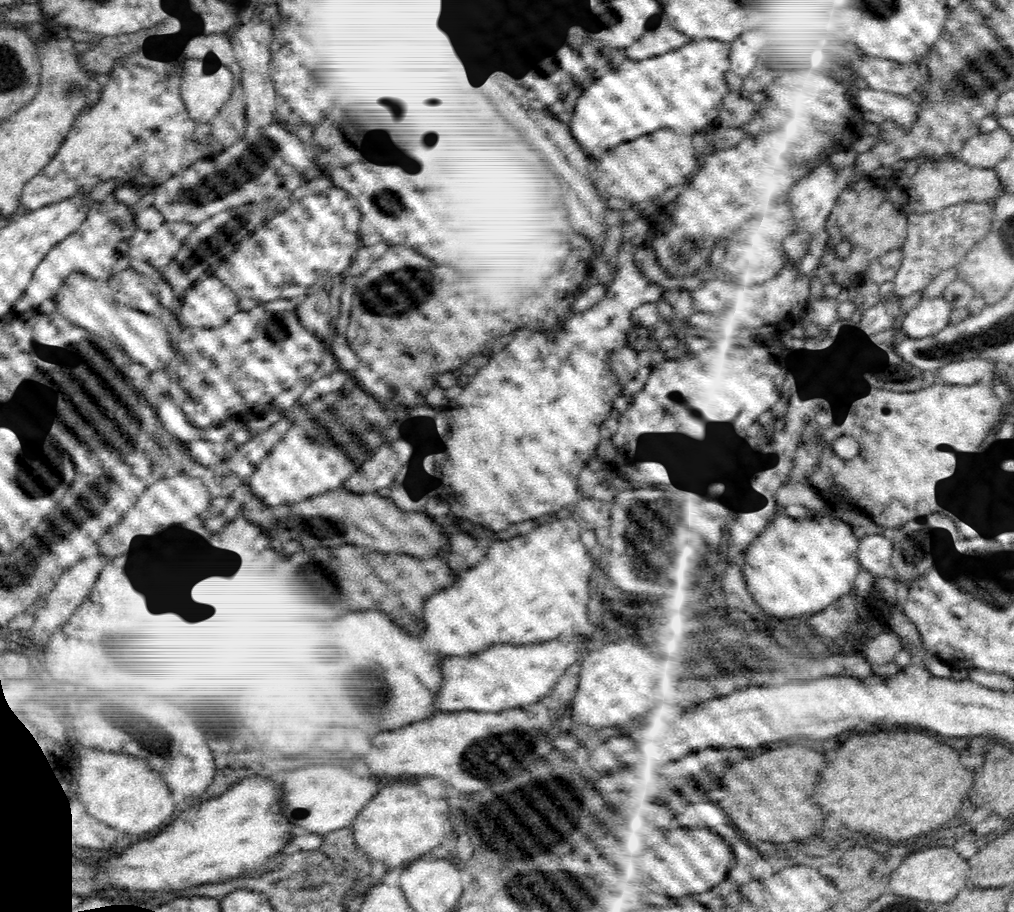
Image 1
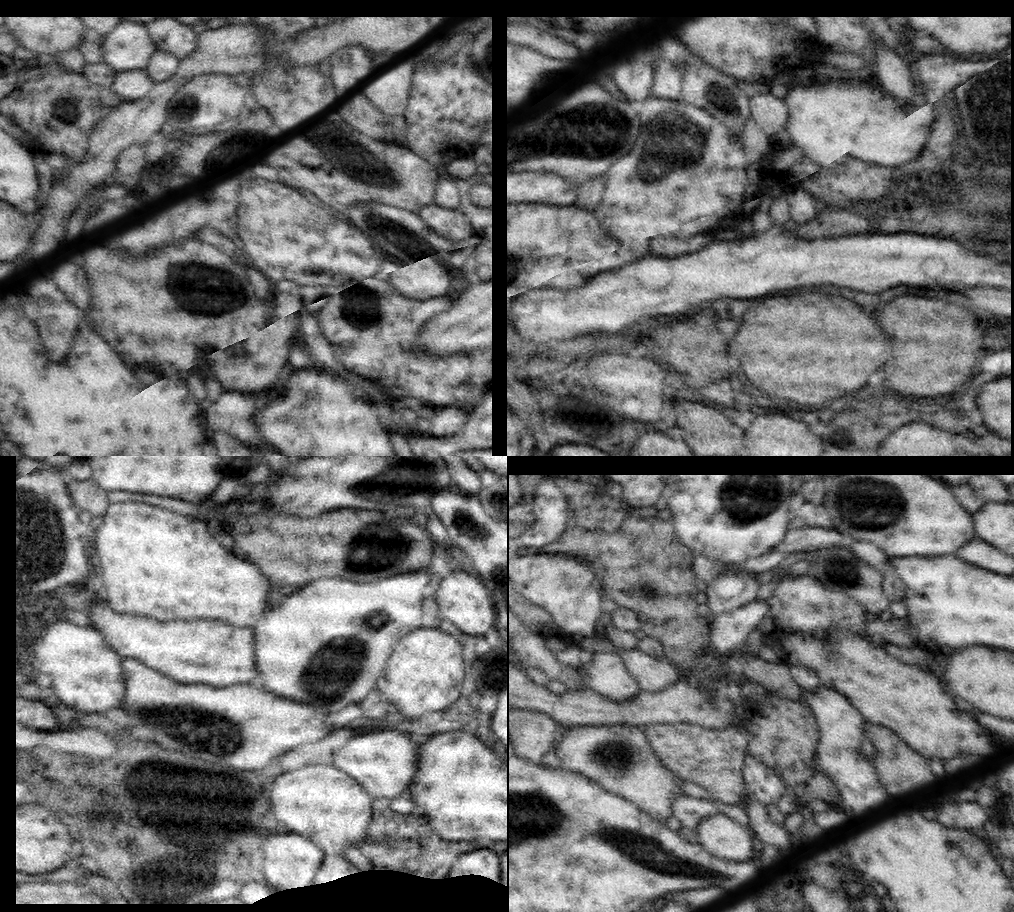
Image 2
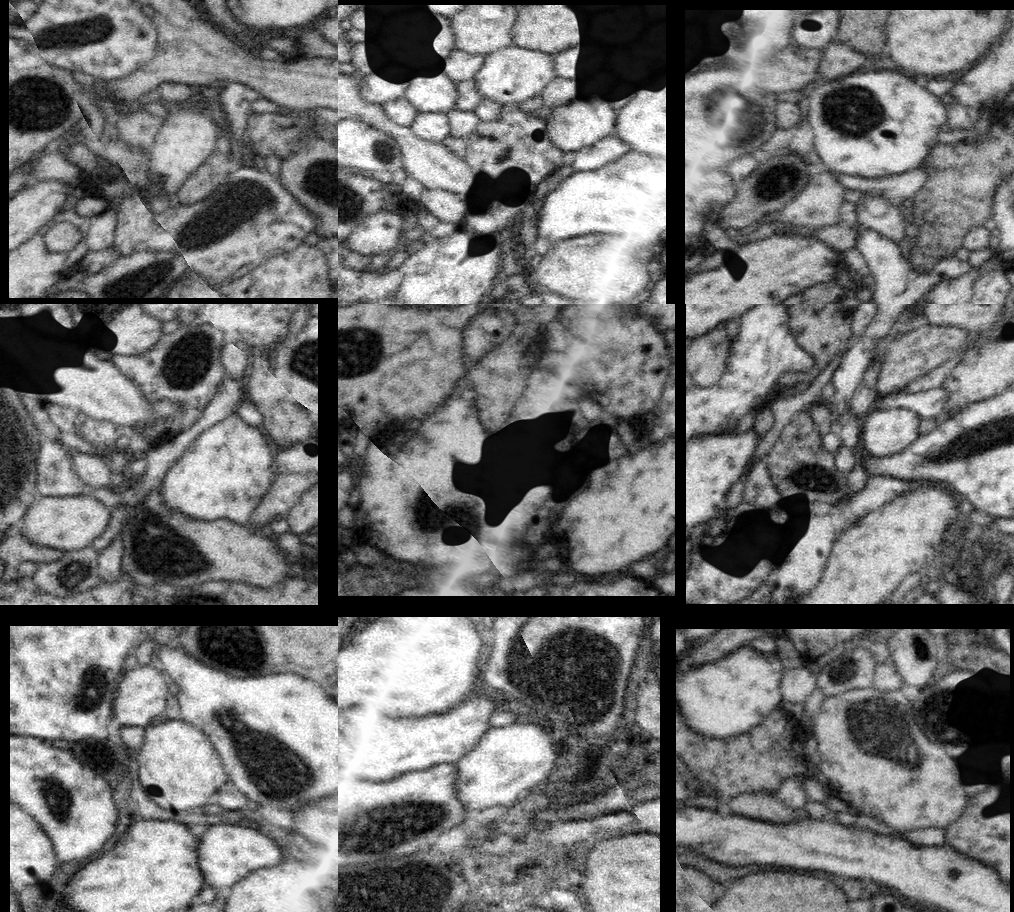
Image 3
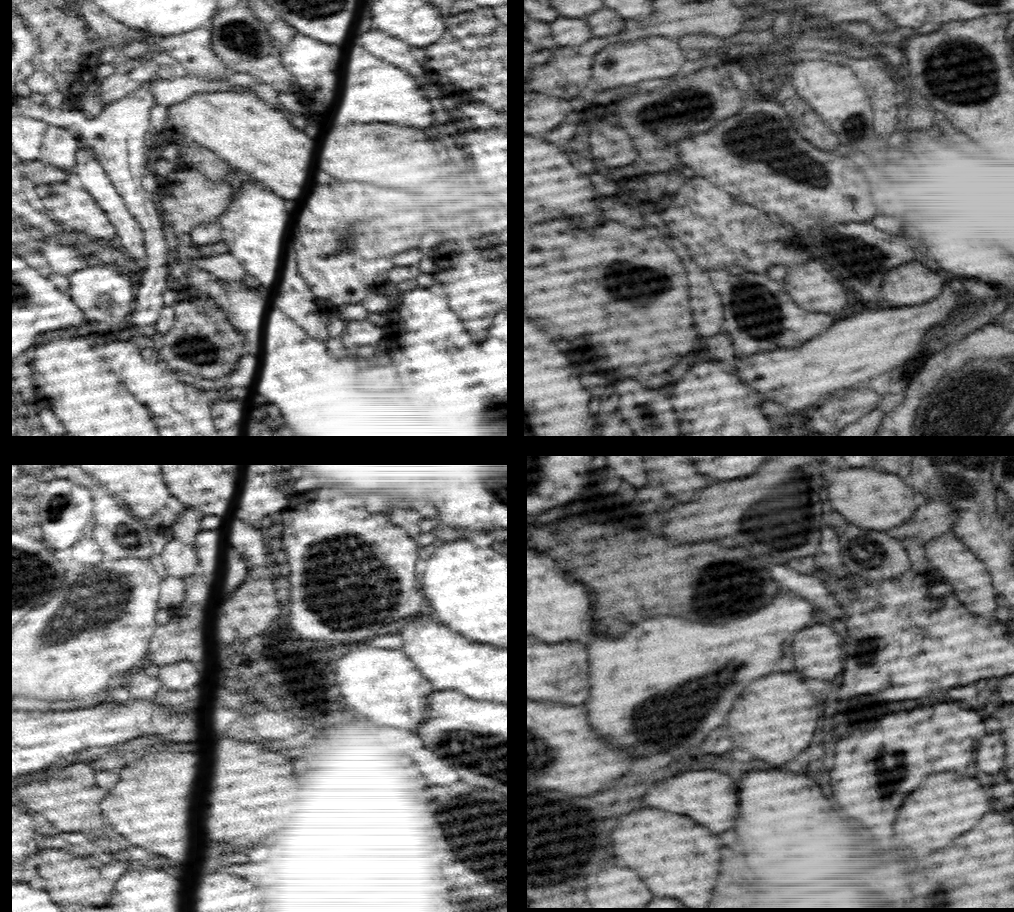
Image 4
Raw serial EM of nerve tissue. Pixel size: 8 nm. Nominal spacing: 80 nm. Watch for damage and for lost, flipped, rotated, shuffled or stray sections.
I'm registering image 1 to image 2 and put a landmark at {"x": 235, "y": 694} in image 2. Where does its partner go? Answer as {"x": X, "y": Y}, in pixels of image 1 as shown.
{"x": 473, "y": 717}

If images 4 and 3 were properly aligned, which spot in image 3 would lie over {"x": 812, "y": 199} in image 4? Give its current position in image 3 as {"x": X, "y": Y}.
{"x": 195, "y": 260}

